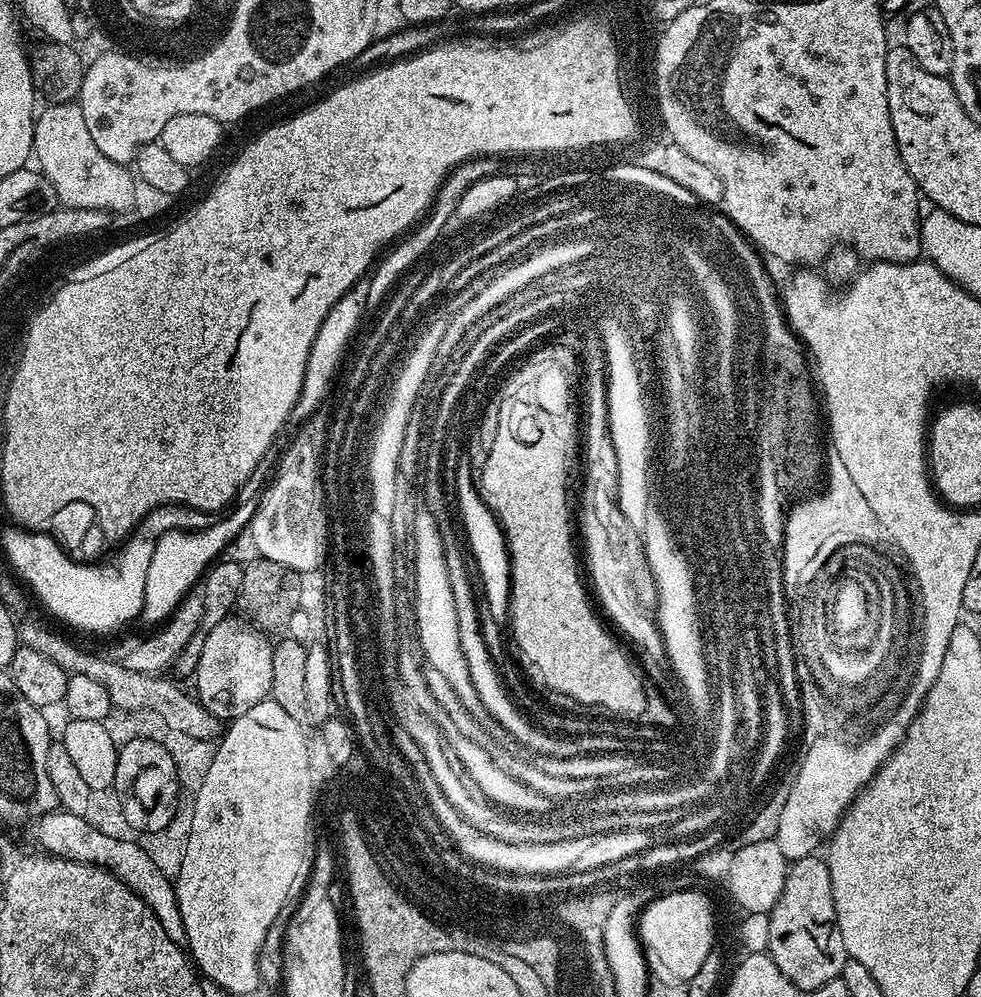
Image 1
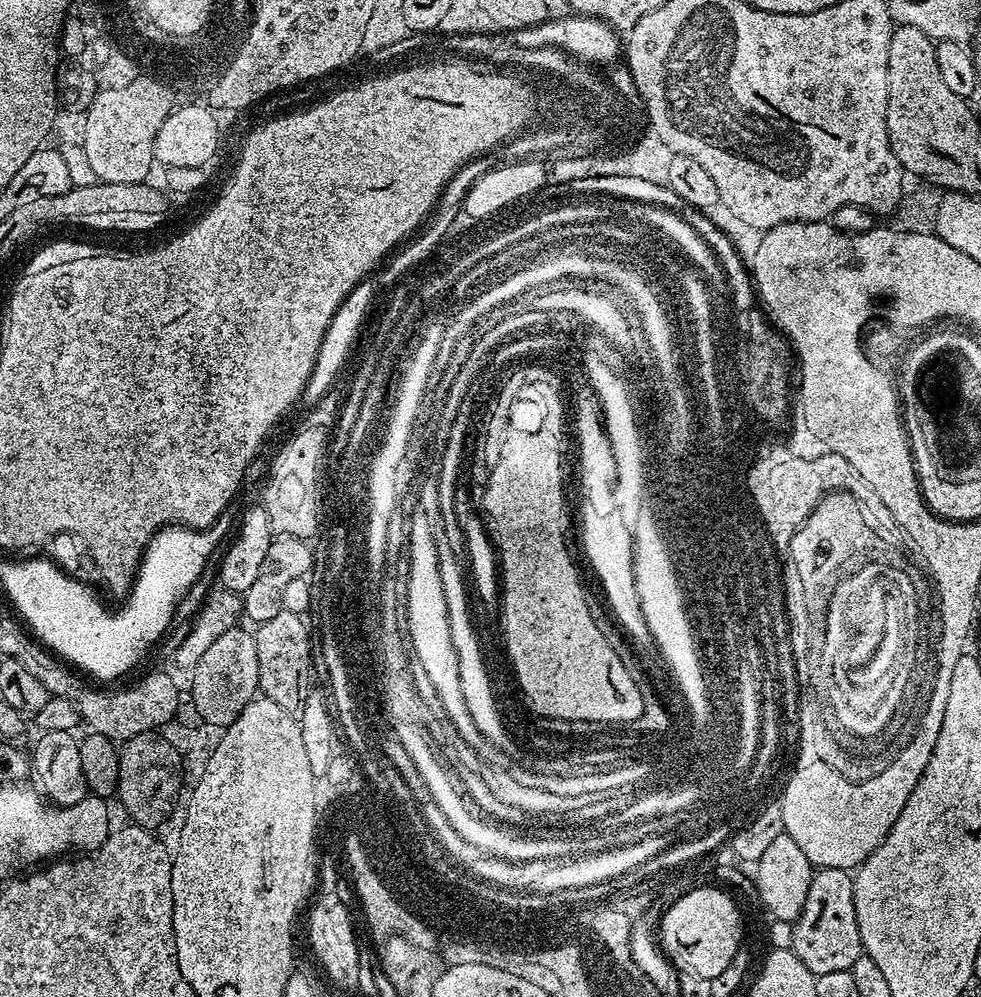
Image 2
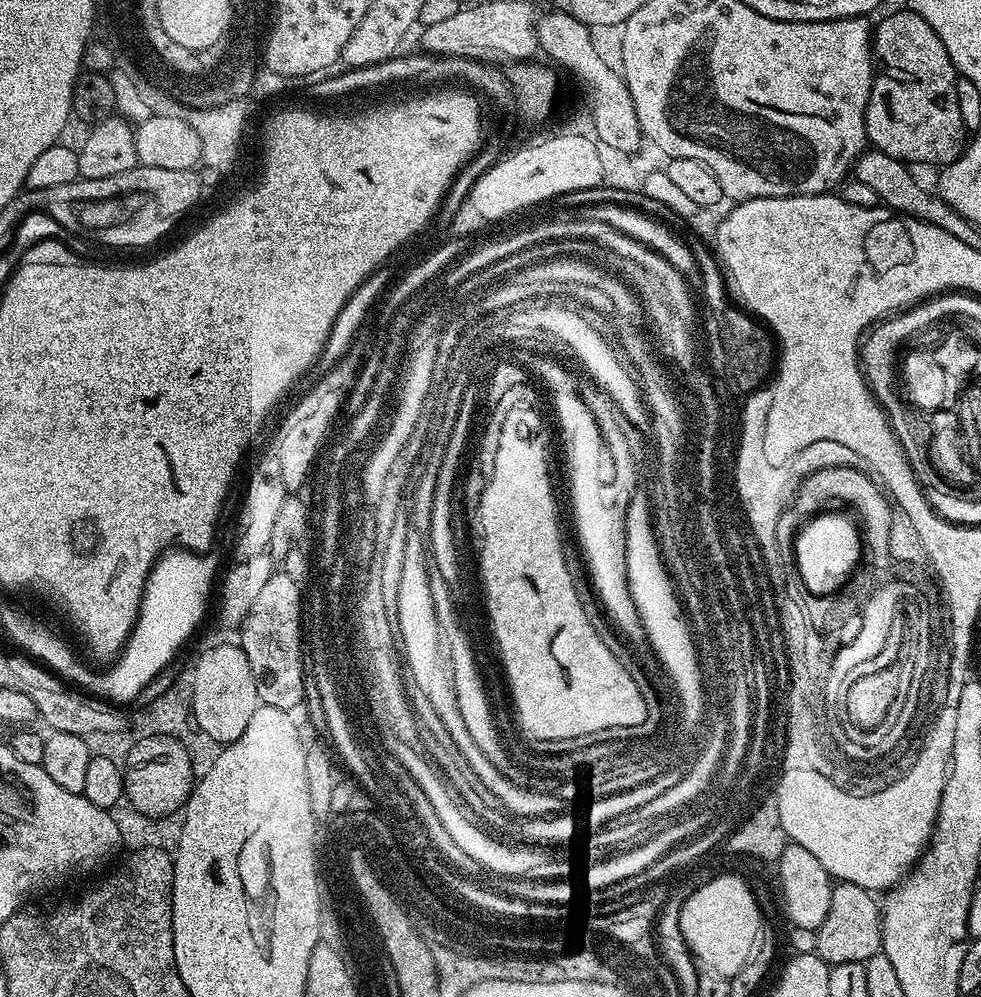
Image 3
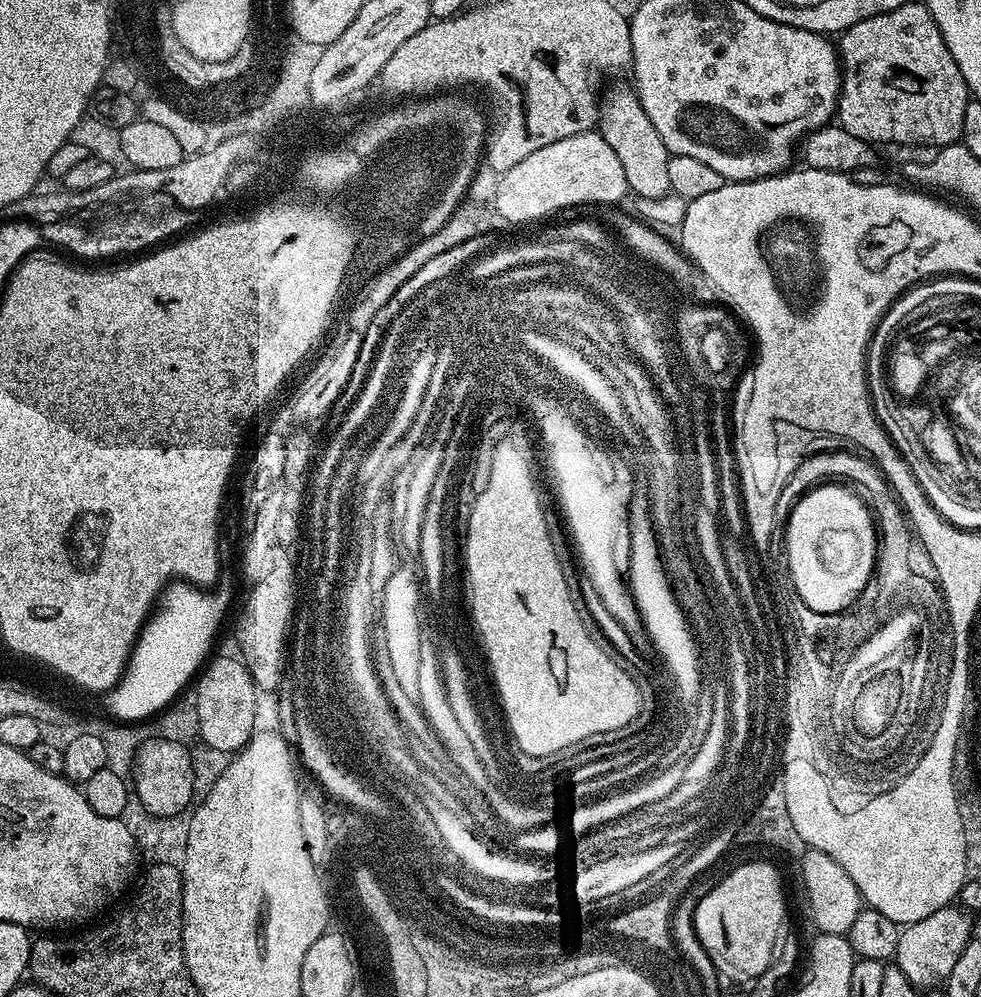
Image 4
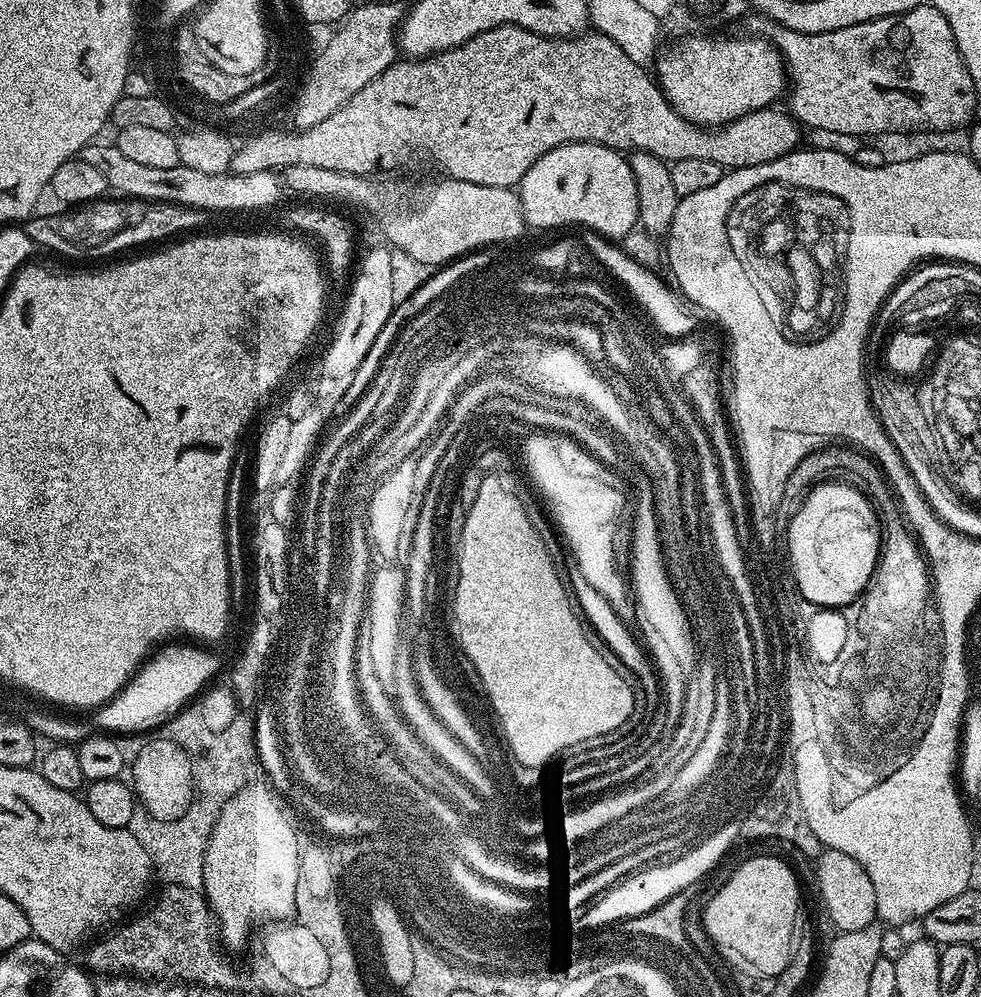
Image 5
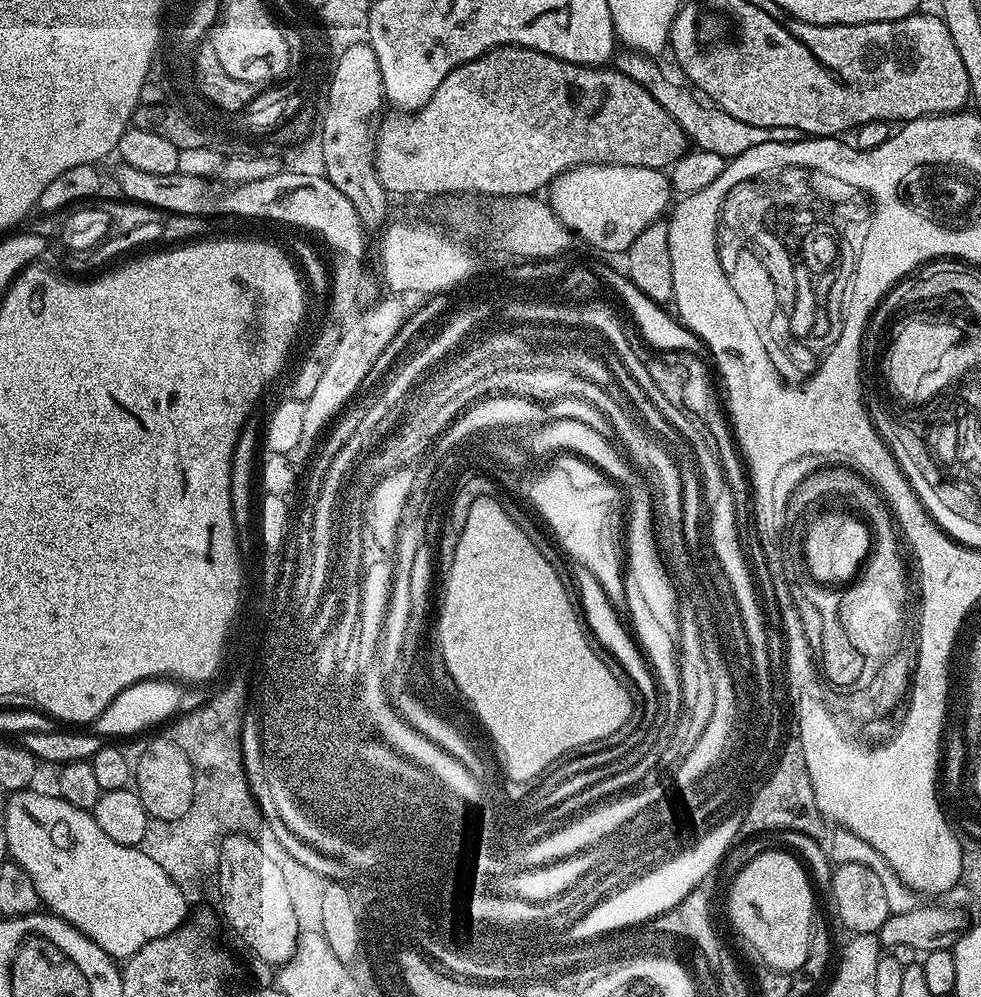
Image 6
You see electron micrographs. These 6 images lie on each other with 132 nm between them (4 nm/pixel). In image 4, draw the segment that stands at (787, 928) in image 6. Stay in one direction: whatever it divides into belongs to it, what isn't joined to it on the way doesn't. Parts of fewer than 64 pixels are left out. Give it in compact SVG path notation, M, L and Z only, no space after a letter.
M740 864L698 902L696 933L717 972L740 972L756 978L766 971L772 962L776 923L779 923L780 902L784 898L786 891L780 885L774 865Z

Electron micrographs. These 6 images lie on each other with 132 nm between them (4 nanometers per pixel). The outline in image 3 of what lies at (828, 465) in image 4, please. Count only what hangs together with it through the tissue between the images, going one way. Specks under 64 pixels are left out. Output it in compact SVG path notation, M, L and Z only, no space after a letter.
M830 466L822 470L814 470L814 474L806 477L800 483L792 504L789 505L791 510L789 515L784 515L780 520L780 532L784 532L784 524L792 524L792 520L799 520L804 524L813 516L827 513L833 507L831 504L849 504L860 515L858 520L862 525L862 538L871 540L873 548L877 551L884 550L884 547L890 544L890 526L894 508L885 489L869 473L850 466Z

